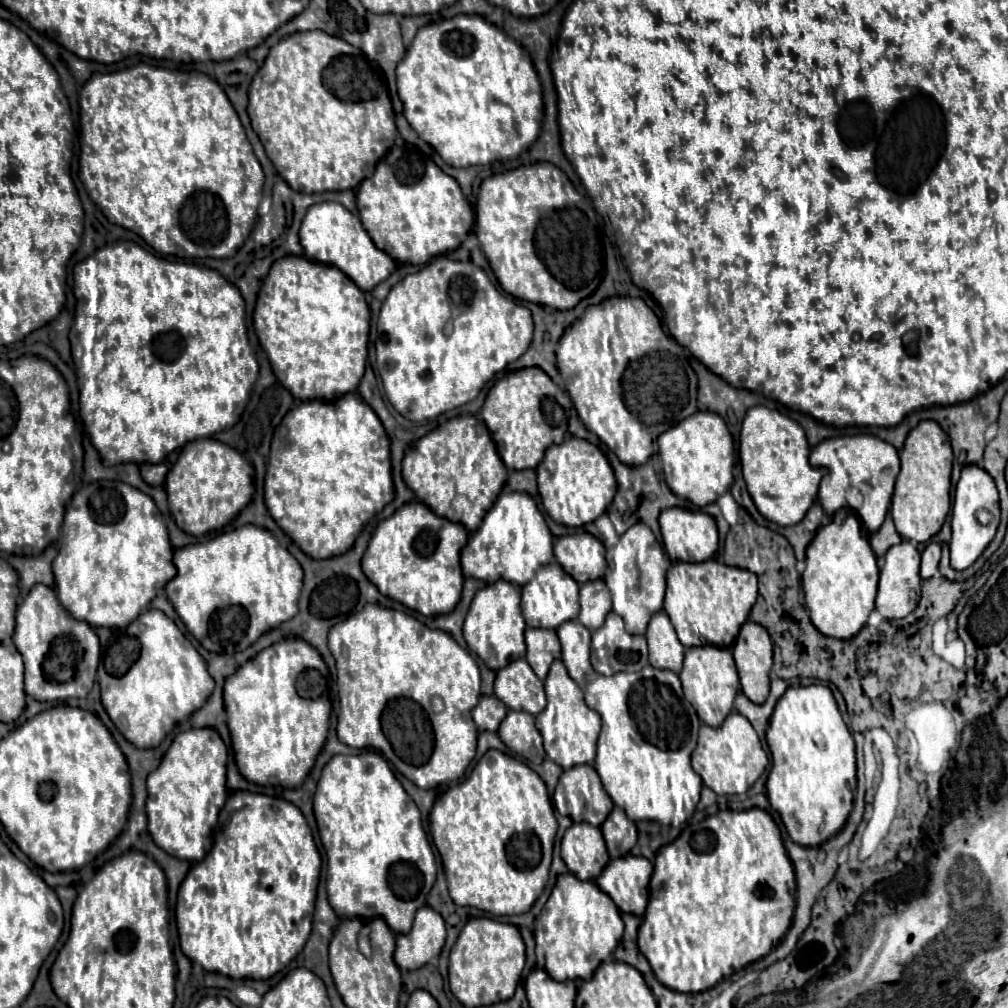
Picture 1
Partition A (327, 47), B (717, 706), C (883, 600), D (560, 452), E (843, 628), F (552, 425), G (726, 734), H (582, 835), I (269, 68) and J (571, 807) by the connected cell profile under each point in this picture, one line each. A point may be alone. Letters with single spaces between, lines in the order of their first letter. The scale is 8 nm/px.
A I
B
C
D
E
F
G
H
J

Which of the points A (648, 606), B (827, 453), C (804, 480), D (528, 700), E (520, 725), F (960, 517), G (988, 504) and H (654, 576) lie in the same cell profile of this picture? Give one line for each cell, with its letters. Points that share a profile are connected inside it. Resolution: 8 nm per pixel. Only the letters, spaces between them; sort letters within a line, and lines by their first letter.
A H
B
C
D
E
F G

